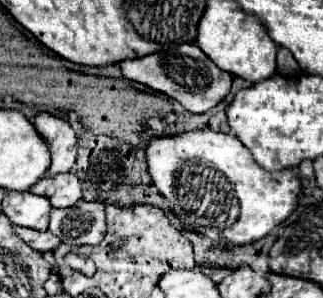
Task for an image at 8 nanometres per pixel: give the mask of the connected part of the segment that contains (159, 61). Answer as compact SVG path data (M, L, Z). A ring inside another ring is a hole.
M183 45L183 57L153 53L133 61L121 63L121 73L125 79L137 81L153 91L165 93L171 99L179 101L191 113L205 113L211 107L219 105L231 91L231 75L221 71L197 45Z

